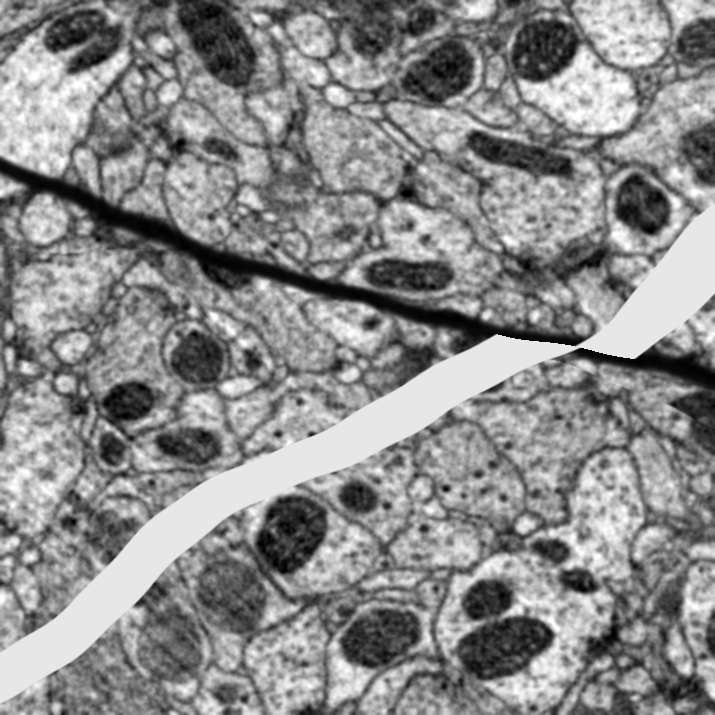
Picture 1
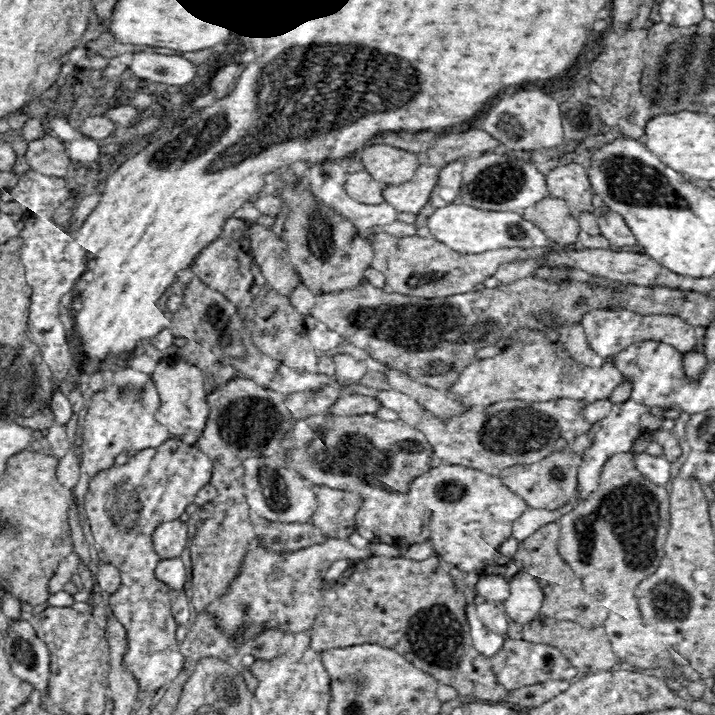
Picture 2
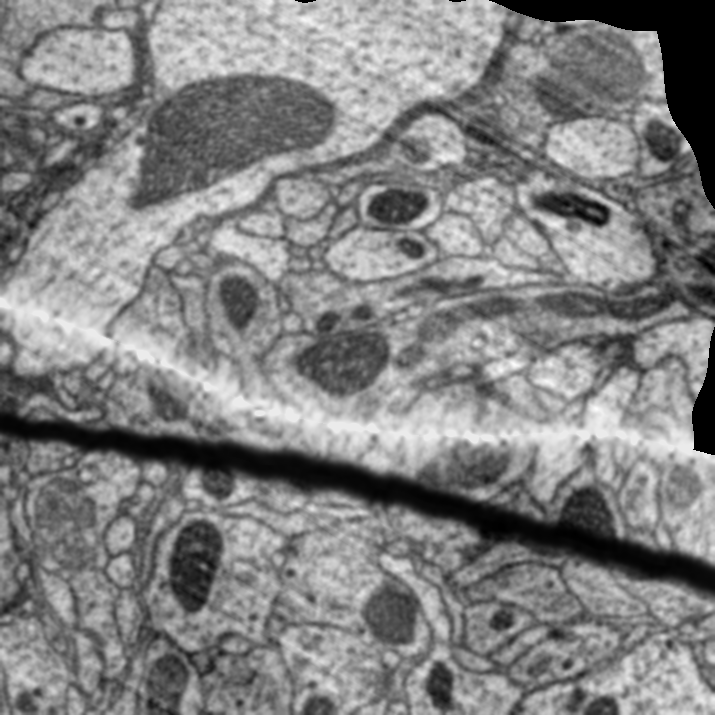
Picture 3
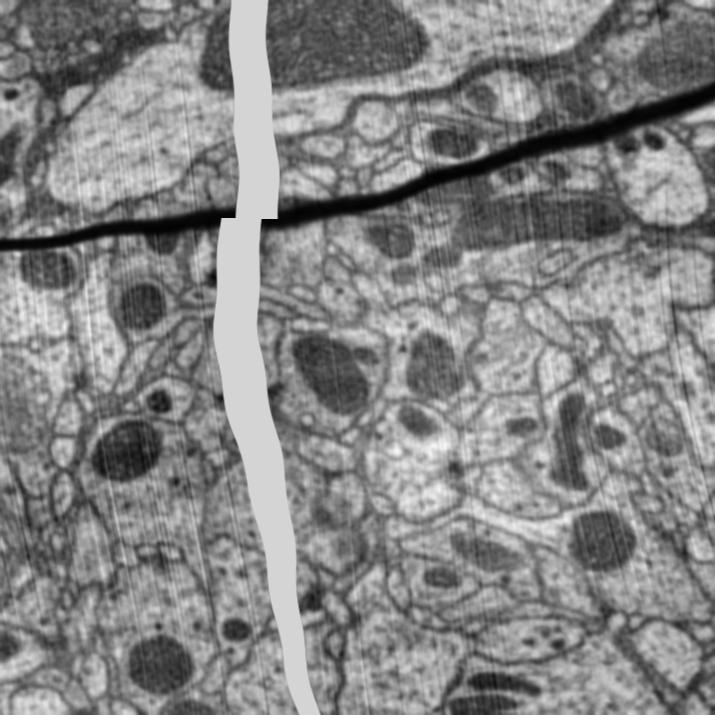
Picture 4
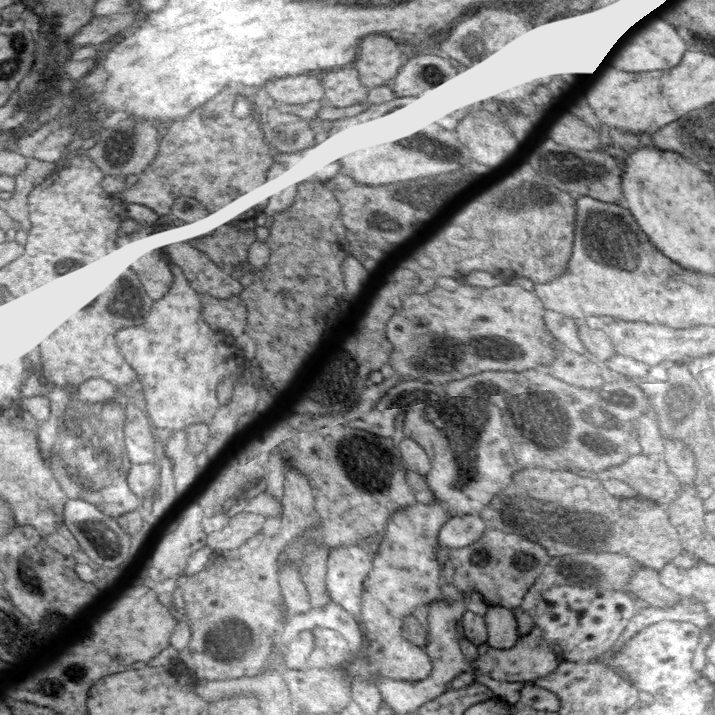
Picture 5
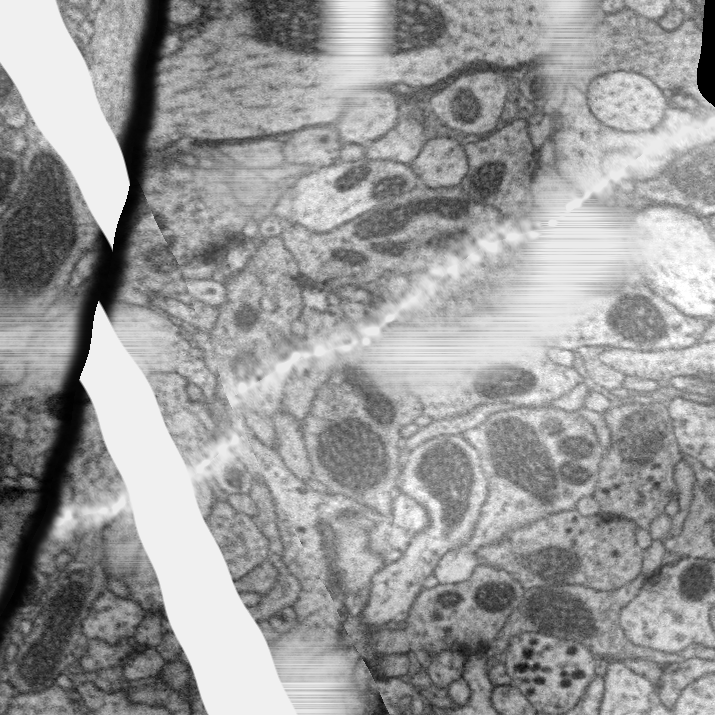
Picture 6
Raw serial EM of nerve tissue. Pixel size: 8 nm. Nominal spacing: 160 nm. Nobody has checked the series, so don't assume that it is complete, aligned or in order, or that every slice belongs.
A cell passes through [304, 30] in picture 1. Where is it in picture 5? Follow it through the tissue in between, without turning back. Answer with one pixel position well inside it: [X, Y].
[381, 59]

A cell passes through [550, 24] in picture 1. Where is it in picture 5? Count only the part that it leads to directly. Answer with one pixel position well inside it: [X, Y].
[676, 205]

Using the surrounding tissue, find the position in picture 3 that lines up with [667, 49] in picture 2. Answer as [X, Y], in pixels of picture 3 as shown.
[559, 48]

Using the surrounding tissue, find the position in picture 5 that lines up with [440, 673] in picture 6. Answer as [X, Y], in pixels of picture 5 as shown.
[469, 643]

